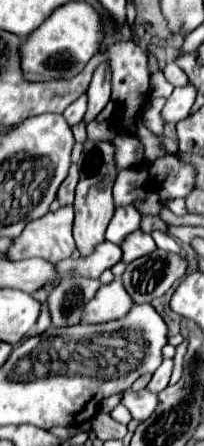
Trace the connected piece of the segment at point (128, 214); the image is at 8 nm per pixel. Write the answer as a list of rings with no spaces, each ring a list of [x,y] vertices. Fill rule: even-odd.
[[[118,206],[106,228],[106,240],[120,244],[126,234],[140,228],[140,212],[134,206]]]

